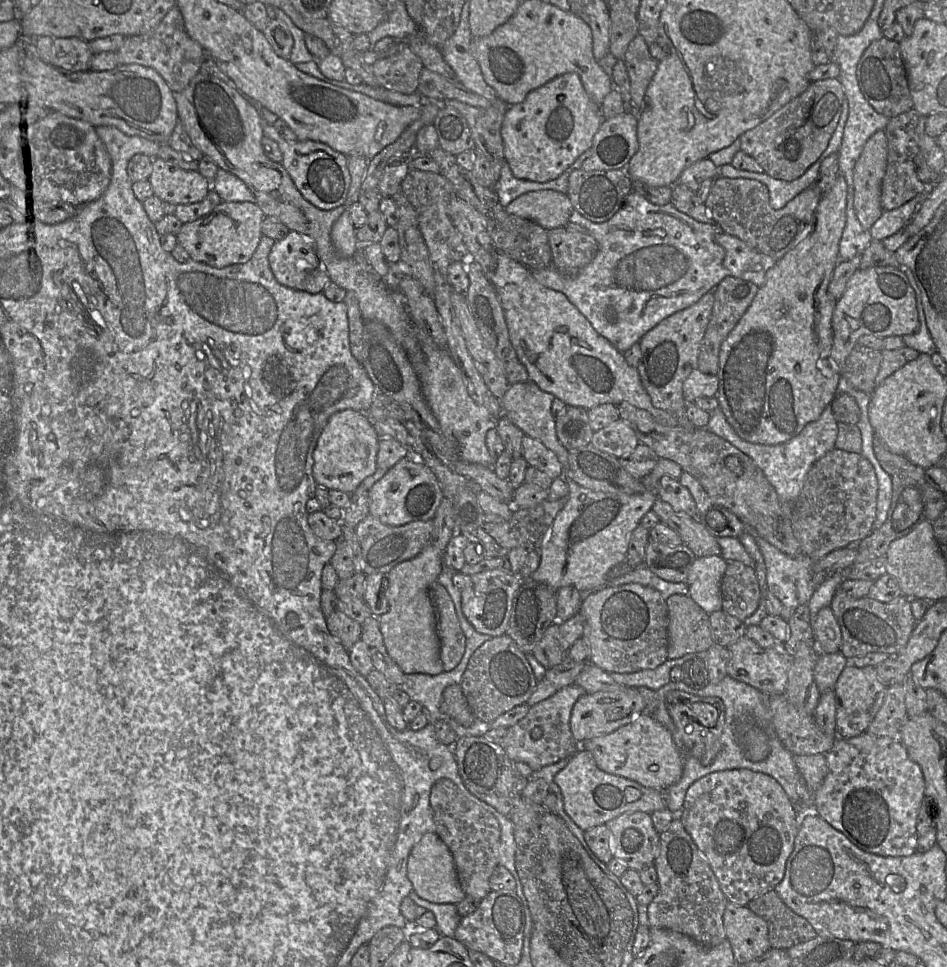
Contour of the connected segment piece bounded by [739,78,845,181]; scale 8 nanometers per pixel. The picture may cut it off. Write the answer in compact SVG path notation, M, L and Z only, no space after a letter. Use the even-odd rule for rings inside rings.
M837 78L810 83L798 97L755 128L743 133L740 151L751 156L773 178L792 181L802 176L827 149L841 114L845 98Z

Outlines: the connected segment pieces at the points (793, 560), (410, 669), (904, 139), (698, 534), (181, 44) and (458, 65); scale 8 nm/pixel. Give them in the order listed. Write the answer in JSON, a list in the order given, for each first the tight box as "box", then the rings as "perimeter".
[{"box":[745,524,815,611],"perimeter":[[[745,524],[745,532],[750,534],[759,547],[763,556],[766,567],[766,582],[767,588],[772,592],[782,603],[787,611],[794,611],[799,605],[806,605],[814,590],[815,584],[813,581],[813,561],[804,555],[795,557],[788,556],[779,551],[775,546],[762,538],[757,531],[748,524]]]},{"box":[378,498,459,675],"perimeter":[[[448,498],[442,499],[433,522],[432,541],[419,555],[400,562],[386,574],[389,582],[387,590],[389,609],[378,617],[387,652],[405,674],[437,675],[444,671],[440,659],[435,609],[429,597],[428,588],[437,581],[442,572],[446,547],[450,539],[459,532],[455,509]]]},{"box":[881,108,928,211],"perimeter":[[[912,108],[889,118],[884,129],[888,146],[887,167],[881,186],[881,205],[884,211],[899,208],[918,194],[928,190],[928,185],[918,178],[914,164],[914,157],[920,153],[916,134],[919,118],[920,114]]]},{"box":[651,498,721,557],"perimeter":[[[657,498],[651,511],[656,513],[660,522],[675,530],[696,557],[721,555],[721,547],[717,538],[713,536],[696,518],[684,512],[677,512],[672,507]]]},{"box":[117,7,204,92],"perimeter":[[[178,7],[171,8],[161,20],[159,25],[146,34],[130,36],[117,50],[120,64],[140,64],[156,70],[165,80],[169,88],[174,92],[180,92],[187,87],[190,80],[200,72],[201,63],[204,57],[204,49],[193,40],[186,32],[184,19]]]},{"box":[442,1,497,99],"perimeter":[[[467,1],[462,8],[456,31],[442,46],[442,55],[454,71],[456,80],[468,90],[488,99],[497,98],[496,91],[486,83],[480,65],[470,52],[472,35],[469,26],[469,6],[470,1]]]}]

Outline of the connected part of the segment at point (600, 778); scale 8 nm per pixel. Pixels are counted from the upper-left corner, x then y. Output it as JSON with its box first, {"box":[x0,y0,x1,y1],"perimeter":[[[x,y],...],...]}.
{"box":[553,748,667,831],"perimeter":[[[583,748],[569,759],[553,781],[561,790],[565,812],[583,831],[605,824],[628,811],[652,813],[667,806],[662,790],[648,788],[631,779],[601,770],[592,754]]]}

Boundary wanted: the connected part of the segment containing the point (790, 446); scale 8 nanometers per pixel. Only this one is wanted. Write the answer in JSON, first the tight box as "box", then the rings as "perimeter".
{"box":[705,404,837,503],"perimeter":[[[829,404],[816,420],[808,422],[802,430],[790,440],[777,445],[756,444],[742,439],[727,422],[725,415],[718,407],[710,411],[709,421],[705,428],[730,442],[741,452],[748,455],[774,487],[780,502],[788,503],[794,502],[798,497],[804,485],[806,475],[812,465],[827,452],[836,448],[837,423]]]}

